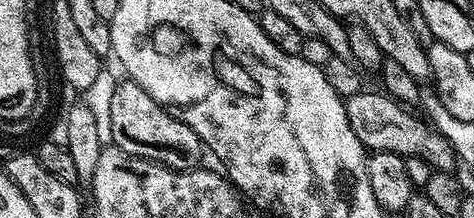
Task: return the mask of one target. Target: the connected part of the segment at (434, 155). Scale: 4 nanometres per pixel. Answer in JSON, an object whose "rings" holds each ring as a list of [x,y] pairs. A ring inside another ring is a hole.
{"rings":[[[368,88],[362,89],[360,93],[353,94],[344,99],[347,120],[351,124],[351,132],[359,136],[359,140],[365,145],[369,152],[395,152],[400,158],[421,158],[426,164],[432,166],[434,171],[449,172],[454,169],[455,155],[451,144],[437,130],[429,124],[424,117],[413,115],[412,109],[406,108],[400,102],[395,101],[384,92],[376,94]]]}

